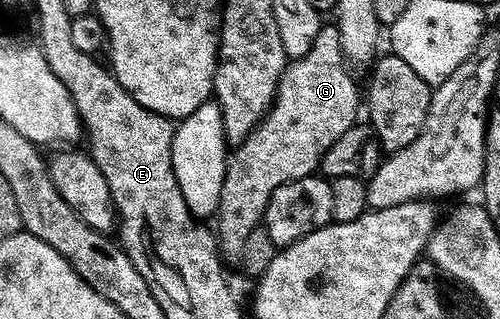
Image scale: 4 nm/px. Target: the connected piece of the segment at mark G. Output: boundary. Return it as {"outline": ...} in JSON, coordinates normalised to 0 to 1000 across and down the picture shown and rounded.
{"outline":[[[644,75],[638,110],[630,110],[630,135],[614,172],[580,188],[554,263],[554,292],[546,301],[546,329],[530,367],[486,436],[482,455],[472,458],[456,483],[452,505],[452,549],[446,561],[444,611],[438,621],[436,655],[430,671],[430,740],[438,790],[452,821],[488,809],[494,746],[502,724],[510,724],[530,690],[530,652],[566,574],[582,574],[590,561],[624,555],[636,539],[646,486],[694,398],[716,389],[714,367],[714,266],[706,257],[700,207],[690,188],[678,97],[672,75]]]}

